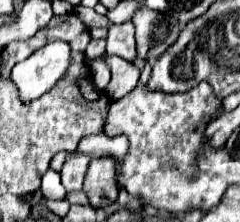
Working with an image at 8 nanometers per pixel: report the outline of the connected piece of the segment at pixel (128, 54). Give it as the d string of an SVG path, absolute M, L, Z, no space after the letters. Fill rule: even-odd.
M121 23L121 25L113 25L109 29L107 35L107 49L99 59L91 59L87 57L89 65L93 65L95 61L105 61L109 55L119 55L127 61L135 61L137 59L137 43L135 43L135 29L133 23Z

